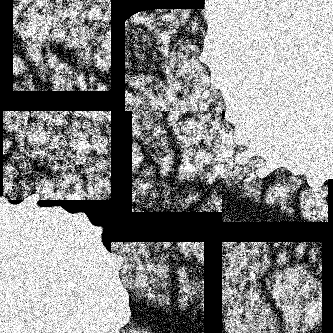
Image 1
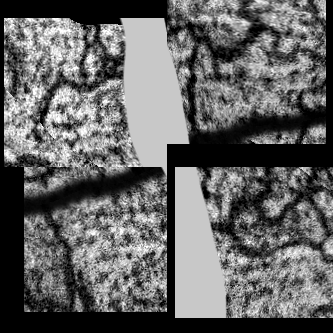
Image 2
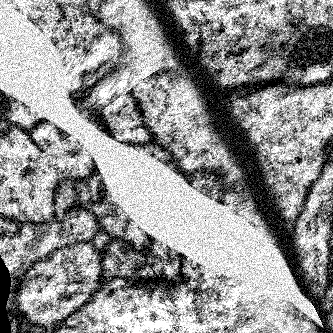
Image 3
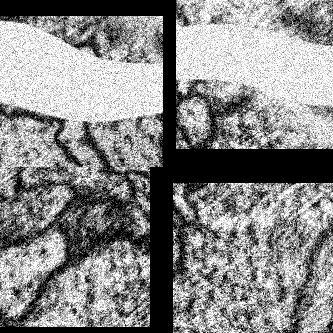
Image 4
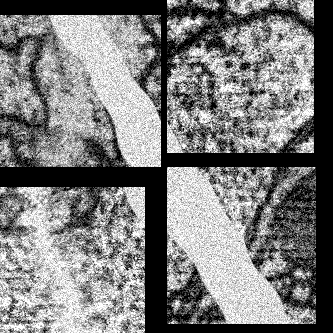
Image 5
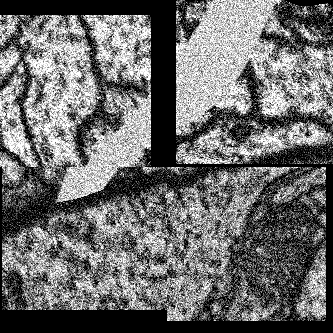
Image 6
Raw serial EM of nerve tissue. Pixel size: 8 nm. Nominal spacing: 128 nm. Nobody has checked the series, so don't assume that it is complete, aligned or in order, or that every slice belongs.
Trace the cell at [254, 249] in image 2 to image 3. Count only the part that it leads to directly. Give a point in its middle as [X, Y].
[122, 261]

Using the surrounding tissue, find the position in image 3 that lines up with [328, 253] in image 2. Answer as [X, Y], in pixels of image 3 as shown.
[80, 310]

